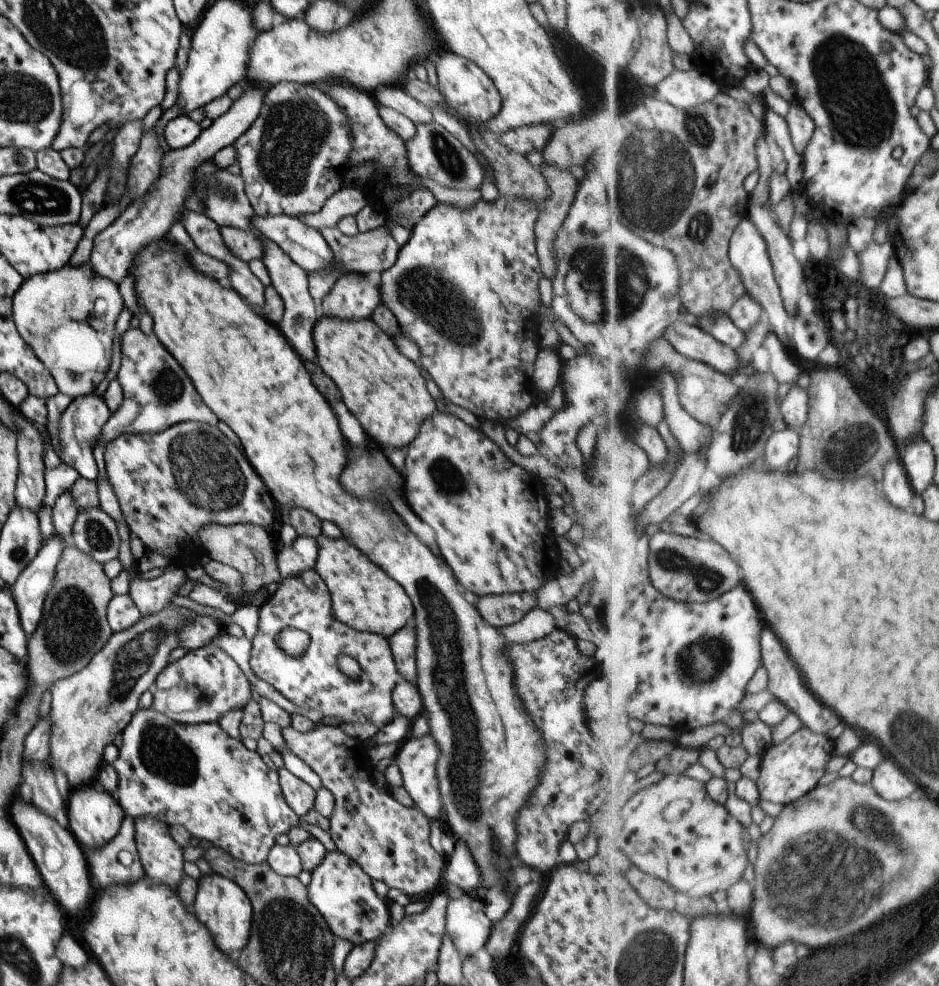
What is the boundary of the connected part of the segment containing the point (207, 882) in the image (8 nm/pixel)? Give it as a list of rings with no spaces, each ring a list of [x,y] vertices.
[[[217,873],[201,874],[196,884],[190,909],[197,920],[205,925],[215,946],[229,957],[230,952],[237,952],[246,945],[252,923],[250,900],[237,884]]]

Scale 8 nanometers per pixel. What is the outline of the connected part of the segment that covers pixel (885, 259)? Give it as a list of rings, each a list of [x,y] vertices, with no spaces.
[[[871,240],[864,251],[858,254],[861,263],[861,274],[859,282],[868,288],[880,288],[882,278],[885,276],[889,266],[889,259],[896,254],[893,243],[886,242],[878,244]]]

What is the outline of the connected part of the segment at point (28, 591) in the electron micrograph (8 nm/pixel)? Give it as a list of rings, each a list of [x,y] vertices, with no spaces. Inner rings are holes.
[[[51,533],[38,548],[38,552],[31,562],[19,573],[17,580],[9,586],[12,599],[18,610],[21,628],[26,632],[27,637],[32,635],[37,628],[44,598],[51,588],[56,564],[64,547],[65,544],[62,543],[62,540],[55,533]]]

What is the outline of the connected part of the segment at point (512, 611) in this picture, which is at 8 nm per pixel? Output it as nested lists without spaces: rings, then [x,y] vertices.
[[[535,592],[483,595],[478,600],[480,617],[496,629],[516,623],[527,611],[537,608]]]

